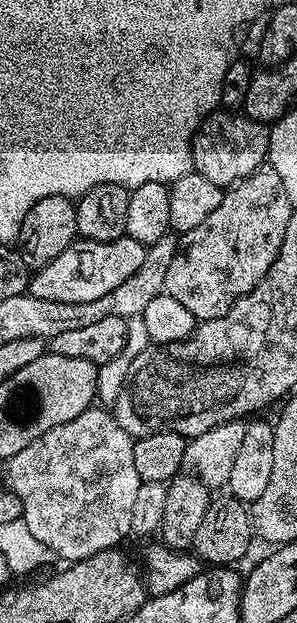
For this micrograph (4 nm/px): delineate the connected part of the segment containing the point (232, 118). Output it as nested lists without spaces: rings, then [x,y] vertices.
[[[219,108],[207,115],[191,137],[191,165],[194,173],[213,180],[213,184],[230,188],[245,180],[268,161],[271,126],[248,118],[242,112]]]

